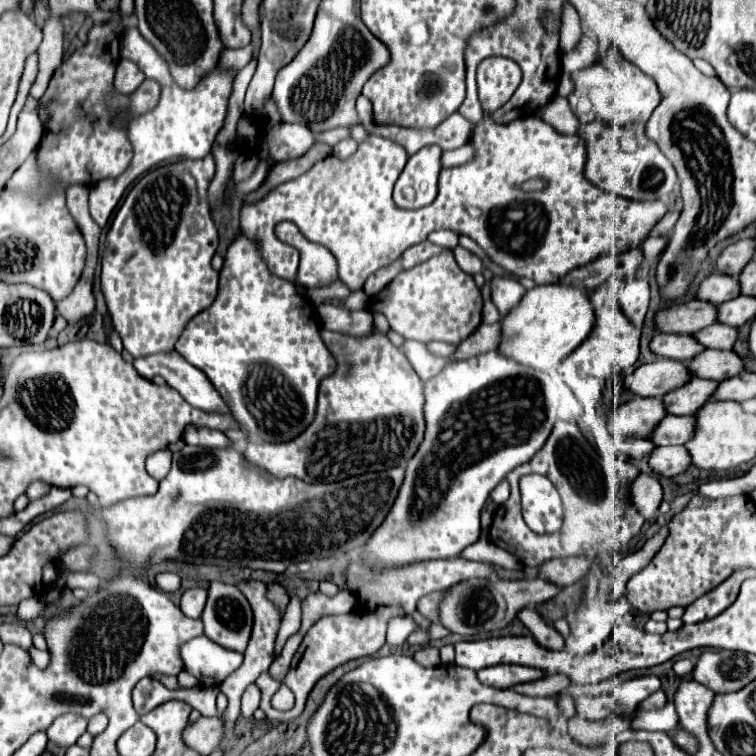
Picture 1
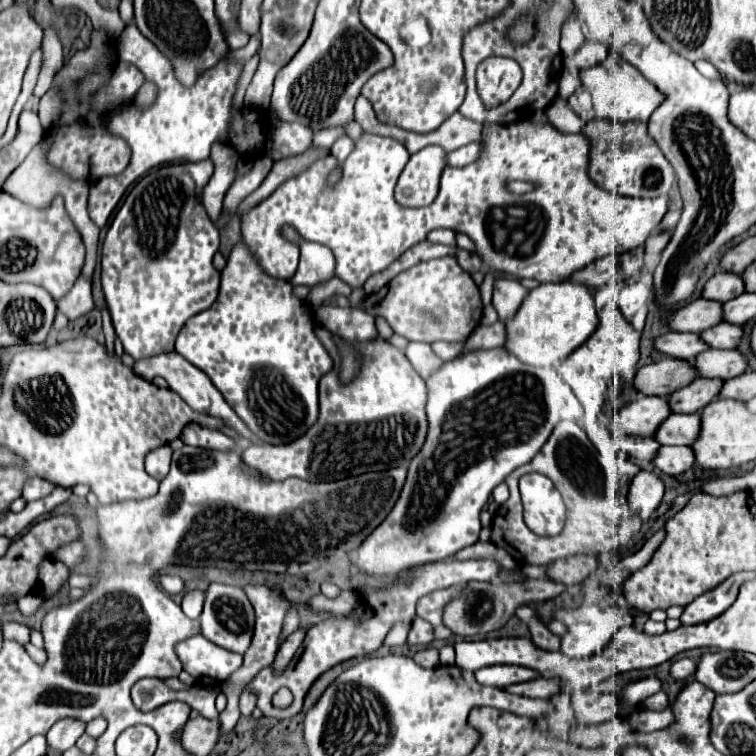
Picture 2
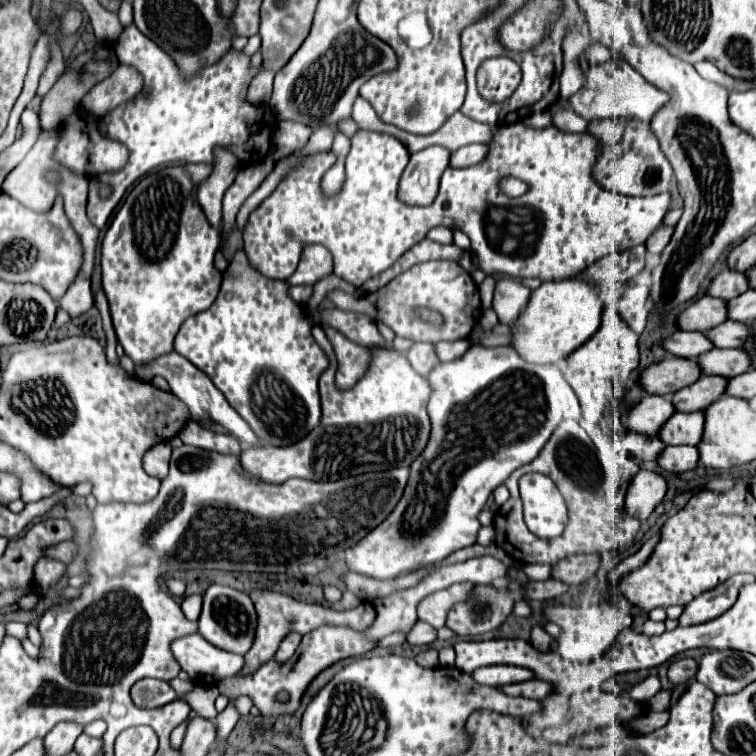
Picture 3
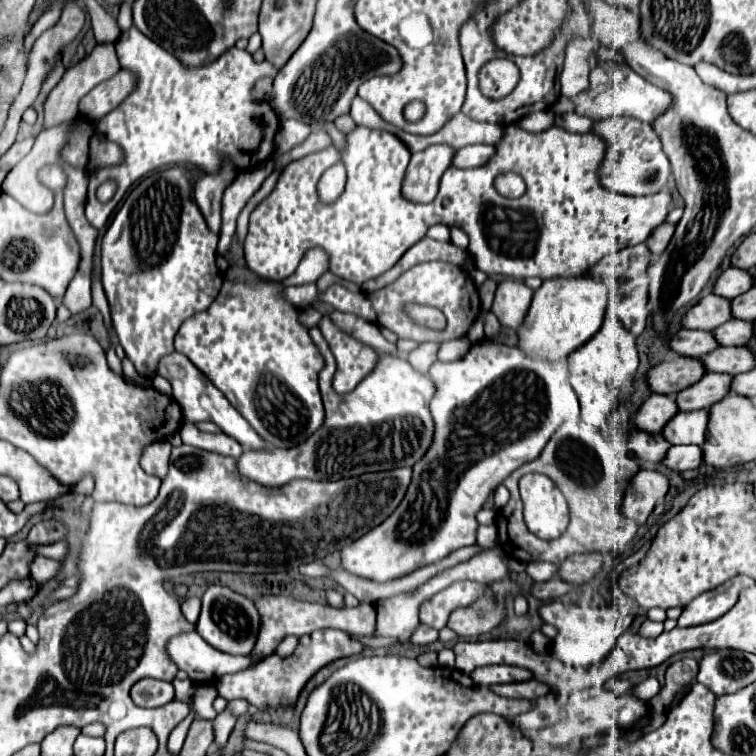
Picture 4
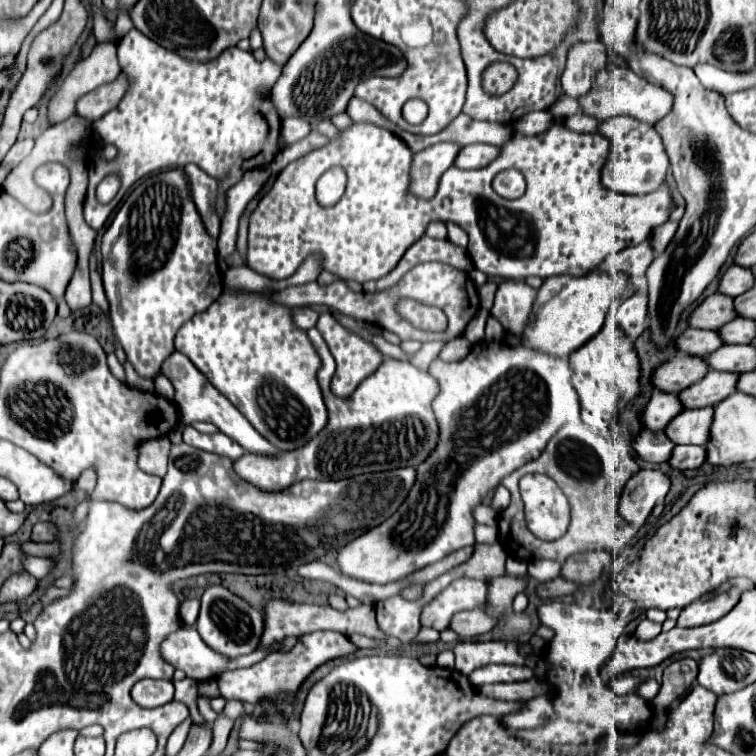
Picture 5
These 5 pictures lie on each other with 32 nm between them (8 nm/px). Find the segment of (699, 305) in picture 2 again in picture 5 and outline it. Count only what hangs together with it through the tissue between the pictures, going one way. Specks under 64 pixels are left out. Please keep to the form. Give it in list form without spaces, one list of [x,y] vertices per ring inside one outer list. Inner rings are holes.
[[[712,294],[708,296],[690,316],[690,326],[704,328],[704,330],[718,330],[724,324],[732,322],[738,316],[734,298],[726,294]]]

